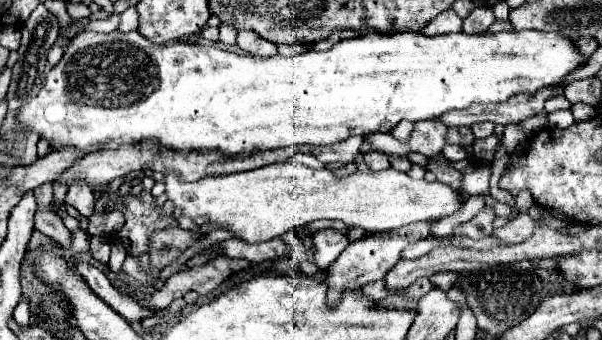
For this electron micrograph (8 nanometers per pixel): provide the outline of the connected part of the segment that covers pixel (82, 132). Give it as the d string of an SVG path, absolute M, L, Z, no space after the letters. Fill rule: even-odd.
M528 30L528 32L498 32L498 34L464 34L464 32L456 32L456 34L440 34L440 36L424 36L424 34L418 34L418 32L396 32L396 34L376 34L376 32L368 32L366 36L358 36L354 40L342 40L338 44L334 44L330 50L326 52L302 52L302 54L294 54L290 58L286 56L252 56L252 54L234 54L234 52L224 52L216 46L200 46L200 44L188 44L188 42L166 42L164 46L156 46L156 44L150 44L150 40L146 40L144 36L140 36L138 32L110 32L110 34L96 34L96 32L80 32L78 36L74 36L62 56L62 60L58 62L58 66L54 66L48 76L46 76L46 82L42 86L42 90L38 92L38 96L34 96L30 102L26 102L22 108L18 108L16 112L16 120L18 124L24 128L24 130L30 130L30 132L36 132L42 140L48 140L50 148L60 152L60 150L66 150L66 148L78 148L82 152L94 152L94 148L98 146L98 150L116 150L120 146L130 146L130 144L140 144L140 142L146 142L146 140L154 140L154 144L158 148L164 148L164 150L178 150L178 152L220 152L220 154L238 154L238 152L250 152L254 148L258 150L274 150L274 148L288 148L288 146L300 146L300 144L310 144L310 146L326 146L326 144L336 144L336 142L342 142L350 136L366 136L370 132L390 132L400 120L410 120L410 122L420 122L420 120L434 120L438 116L442 116L444 112L448 110L454 110L454 108L468 108L470 104L474 102L480 102L480 104L490 104L490 102L502 102L506 98L510 98L512 94L530 94L530 92L536 92L538 88L542 86L548 86L548 84L560 84L562 78L566 74L570 74L574 68L582 66L586 62L586 58L582 54L578 54L574 50L574 46L570 44L570 40L562 34L552 34L552 32L536 32L536 30Z

